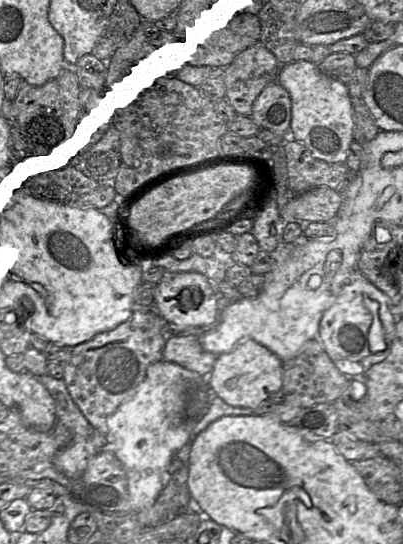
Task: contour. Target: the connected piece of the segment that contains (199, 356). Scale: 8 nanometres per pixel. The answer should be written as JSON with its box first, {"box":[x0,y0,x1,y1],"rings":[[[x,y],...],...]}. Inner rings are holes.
{"box":[163,327,218,377],"rings":[[[211,327],[189,328],[166,339],[163,361],[177,364],[201,377],[208,377],[218,356],[205,351],[199,336]]]}

